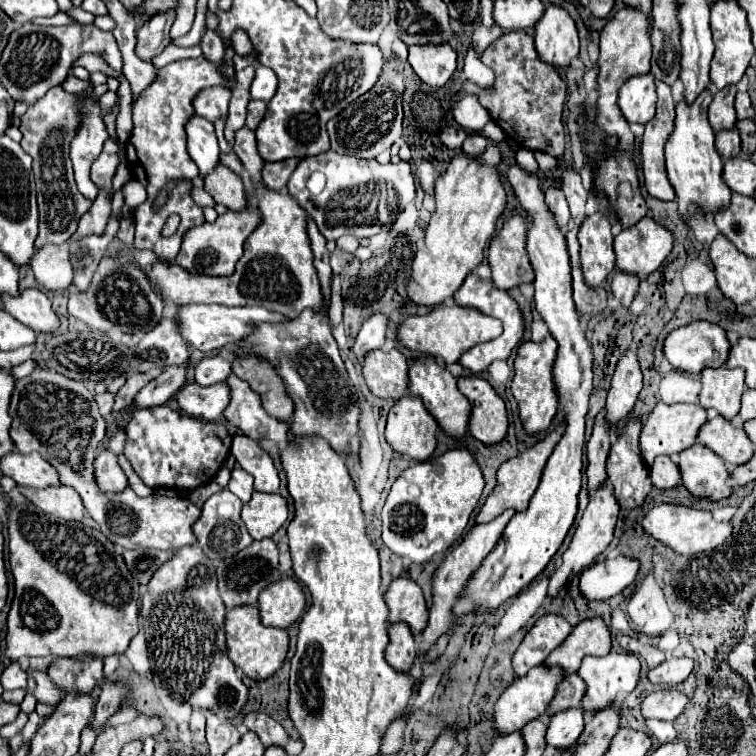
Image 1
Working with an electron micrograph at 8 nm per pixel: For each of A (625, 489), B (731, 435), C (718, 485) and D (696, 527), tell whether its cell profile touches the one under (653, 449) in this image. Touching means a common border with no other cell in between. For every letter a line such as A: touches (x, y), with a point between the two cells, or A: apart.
A: touches (639, 446)
B: touches (699, 428)
C: touches (688, 447)
D: apart

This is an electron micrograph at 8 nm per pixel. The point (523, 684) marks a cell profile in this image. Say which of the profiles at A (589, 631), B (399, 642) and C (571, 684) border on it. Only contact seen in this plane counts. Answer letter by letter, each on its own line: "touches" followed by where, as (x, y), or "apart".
A: touches (557, 667)
B: apart
C: touches (554, 696)

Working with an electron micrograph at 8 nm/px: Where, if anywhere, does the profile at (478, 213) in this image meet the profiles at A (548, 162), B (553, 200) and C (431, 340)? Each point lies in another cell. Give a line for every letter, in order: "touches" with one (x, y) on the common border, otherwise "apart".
A: apart
B: apart
C: touches (441, 304)

